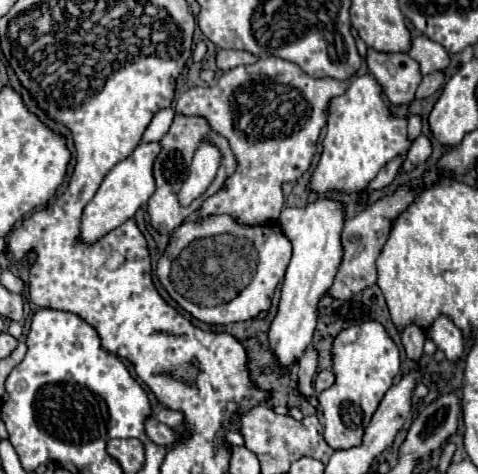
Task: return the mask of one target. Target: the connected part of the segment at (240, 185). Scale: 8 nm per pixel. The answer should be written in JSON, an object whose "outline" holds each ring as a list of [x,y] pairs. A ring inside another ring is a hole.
{"outline":[[[278,56],[260,58],[256,64],[250,66],[236,66],[228,72],[224,72],[218,78],[220,86],[200,86],[186,90],[178,102],[176,112],[186,116],[200,116],[204,118],[210,128],[218,134],[222,134],[236,156],[236,172],[228,176],[224,182],[224,188],[204,200],[204,204],[198,208],[200,220],[212,216],[212,214],[228,214],[236,218],[244,226],[262,226],[266,222],[276,222],[280,216],[280,210],[284,208],[284,196],[282,196],[282,184],[288,180],[296,180],[310,168],[312,156],[316,152],[316,142],[320,136],[320,130],[326,124],[326,110],[328,100],[332,96],[340,96],[346,90],[346,82],[334,80],[334,78],[312,78],[306,72],[300,70],[300,66],[282,60]]]}

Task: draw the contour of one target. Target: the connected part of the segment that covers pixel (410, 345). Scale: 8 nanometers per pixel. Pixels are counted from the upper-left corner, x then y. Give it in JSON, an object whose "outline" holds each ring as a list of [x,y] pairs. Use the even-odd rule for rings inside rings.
{"outline":[[[408,326],[404,332],[402,332],[402,344],[404,344],[404,350],[406,350],[406,356],[410,360],[420,360],[422,356],[422,346],[424,346],[424,332],[418,328],[418,326]]]}

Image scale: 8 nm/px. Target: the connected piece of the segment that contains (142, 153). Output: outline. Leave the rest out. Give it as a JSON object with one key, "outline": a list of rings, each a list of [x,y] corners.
{"outline":[[[138,144],[130,158],[116,164],[104,178],[102,186],[94,194],[94,198],[86,204],[82,212],[82,228],[80,228],[80,240],[84,244],[96,244],[96,240],[104,238],[108,232],[116,230],[120,224],[124,224],[128,218],[136,214],[136,210],[148,202],[148,198],[154,194],[154,178],[152,178],[152,162],[160,152],[160,144]]]}

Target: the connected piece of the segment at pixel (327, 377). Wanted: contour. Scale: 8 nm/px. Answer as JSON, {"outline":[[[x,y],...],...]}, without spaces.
{"outline":[[[322,370],[322,372],[318,372],[318,376],[314,378],[314,390],[316,390],[316,394],[324,392],[326,388],[330,388],[332,382],[334,382],[332,370]]]}

